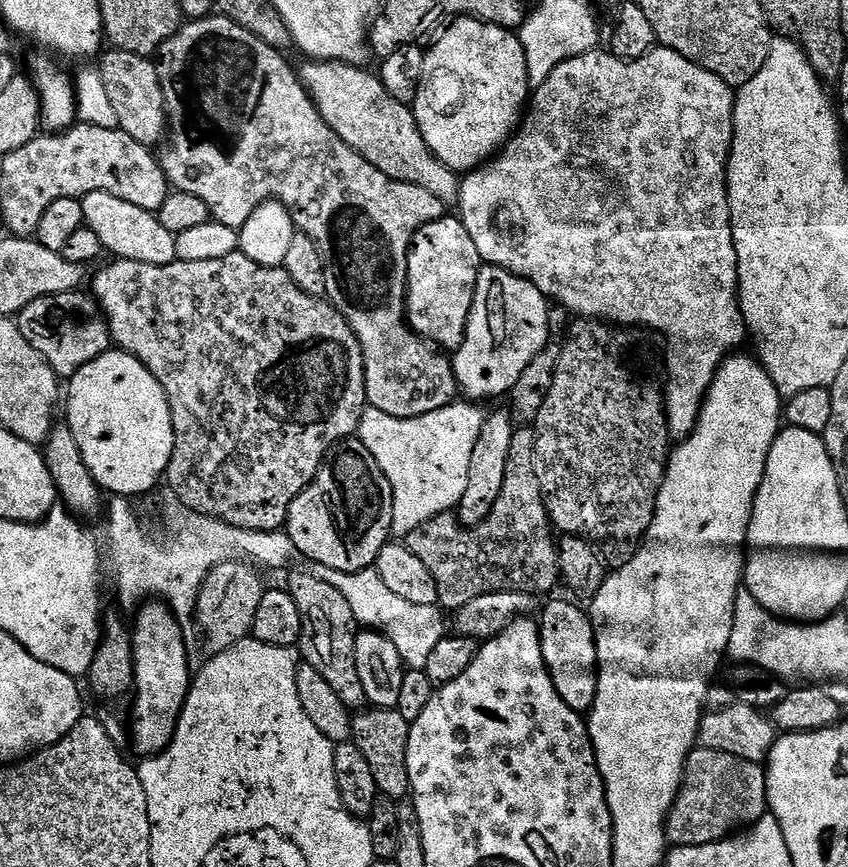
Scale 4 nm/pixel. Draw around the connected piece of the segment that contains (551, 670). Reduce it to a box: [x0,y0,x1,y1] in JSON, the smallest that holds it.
[538,599,598,714]

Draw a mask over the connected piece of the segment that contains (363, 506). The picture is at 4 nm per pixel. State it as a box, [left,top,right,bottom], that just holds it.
[286,438,394,572]

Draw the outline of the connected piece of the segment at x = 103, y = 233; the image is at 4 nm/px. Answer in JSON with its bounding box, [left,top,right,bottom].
[82,192,177,265]

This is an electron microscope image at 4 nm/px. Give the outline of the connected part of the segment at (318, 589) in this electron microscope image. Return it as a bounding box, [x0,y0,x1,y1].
[286,570,368,710]

